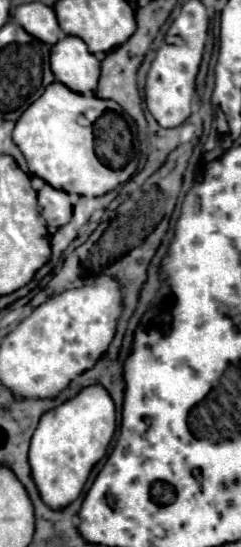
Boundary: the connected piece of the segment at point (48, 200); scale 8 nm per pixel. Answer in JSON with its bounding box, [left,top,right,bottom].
[39,183,71,229]

